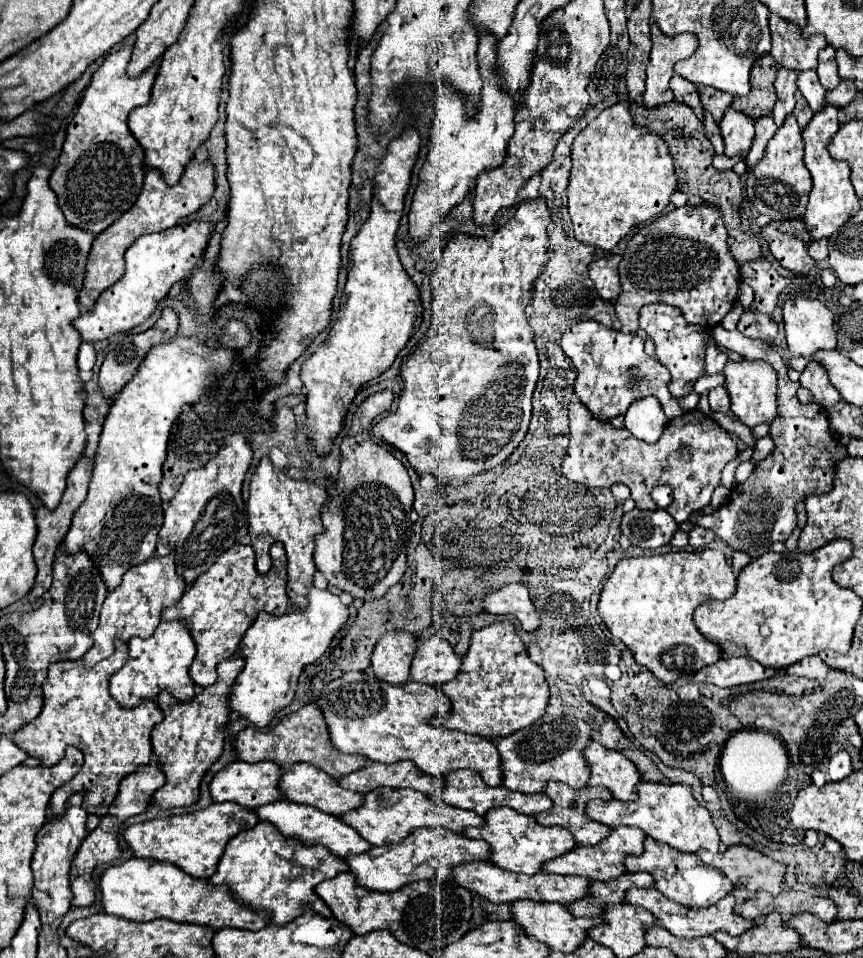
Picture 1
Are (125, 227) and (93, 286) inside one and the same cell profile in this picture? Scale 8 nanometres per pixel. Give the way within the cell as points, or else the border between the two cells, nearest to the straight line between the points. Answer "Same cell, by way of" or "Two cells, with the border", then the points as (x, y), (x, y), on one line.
Same cell, by way of (117, 238)

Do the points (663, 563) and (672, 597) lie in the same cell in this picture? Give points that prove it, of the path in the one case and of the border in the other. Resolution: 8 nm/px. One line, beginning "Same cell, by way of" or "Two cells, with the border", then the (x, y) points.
Same cell, by way of (669, 581)

